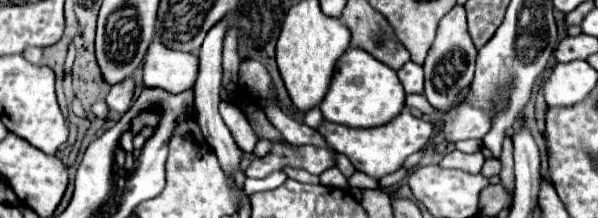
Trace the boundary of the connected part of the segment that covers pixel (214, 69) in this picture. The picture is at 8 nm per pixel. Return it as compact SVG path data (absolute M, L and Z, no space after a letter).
M224 18L222 22L216 24L214 30L210 30L204 38L204 44L200 48L200 74L198 74L198 80L194 84L194 96L196 96L196 102L194 102L194 108L196 108L196 122L206 138L206 142L212 146L214 154L218 154L218 162L222 164L224 172L230 176L232 170L240 164L240 160L246 156L240 146L234 142L230 130L226 128L226 124L222 122L220 114L218 114L218 104L222 102L220 98L220 90L222 90L222 44L224 44L224 36L226 36L226 30L228 30L228 20Z

